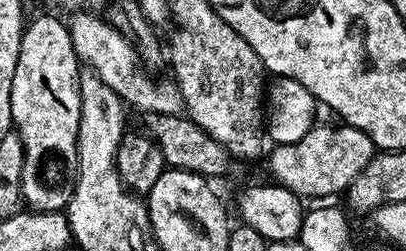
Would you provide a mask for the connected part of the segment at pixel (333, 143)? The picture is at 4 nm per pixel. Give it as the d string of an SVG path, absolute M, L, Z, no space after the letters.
M344 124L321 125L314 125L307 136L295 144L274 145L273 151L268 151L272 181L278 186L286 186L305 200L329 200L332 194L345 192L375 155L373 141L367 132L359 132L359 128Z

